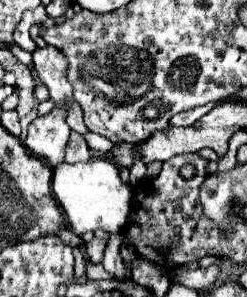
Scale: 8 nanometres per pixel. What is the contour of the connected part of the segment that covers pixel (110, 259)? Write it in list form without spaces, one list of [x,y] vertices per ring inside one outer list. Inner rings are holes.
[[[112,233],[108,243],[106,243],[106,251],[104,251],[104,257],[102,257],[102,267],[114,275],[118,275],[120,281],[126,281],[126,277],[122,275],[124,271],[124,263],[122,263],[122,257],[120,257],[120,245],[122,245],[122,233]]]

